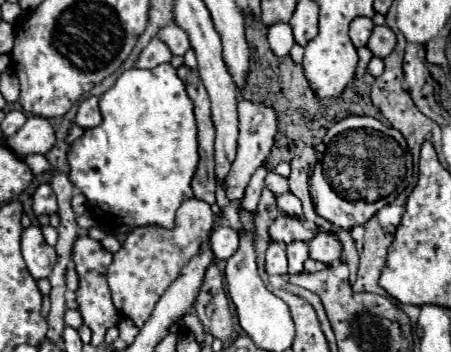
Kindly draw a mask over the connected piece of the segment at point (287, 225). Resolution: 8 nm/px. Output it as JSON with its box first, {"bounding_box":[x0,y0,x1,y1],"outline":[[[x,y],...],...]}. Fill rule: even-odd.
{"bounding_box":[270,217,314,243],"outline":[[[278,217],[270,227],[270,237],[272,241],[292,243],[292,241],[310,241],[314,233],[300,221],[300,217]]]}

